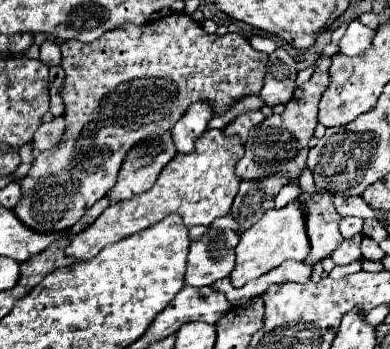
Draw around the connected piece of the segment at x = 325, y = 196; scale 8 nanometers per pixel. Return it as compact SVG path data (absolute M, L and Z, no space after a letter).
M317 188L315 194L307 194L301 190L297 200L303 206L305 228L311 242L311 252L305 262L315 264L327 258L339 246L339 242L343 242L343 236L339 232L341 216L333 206L331 192L323 188Z

